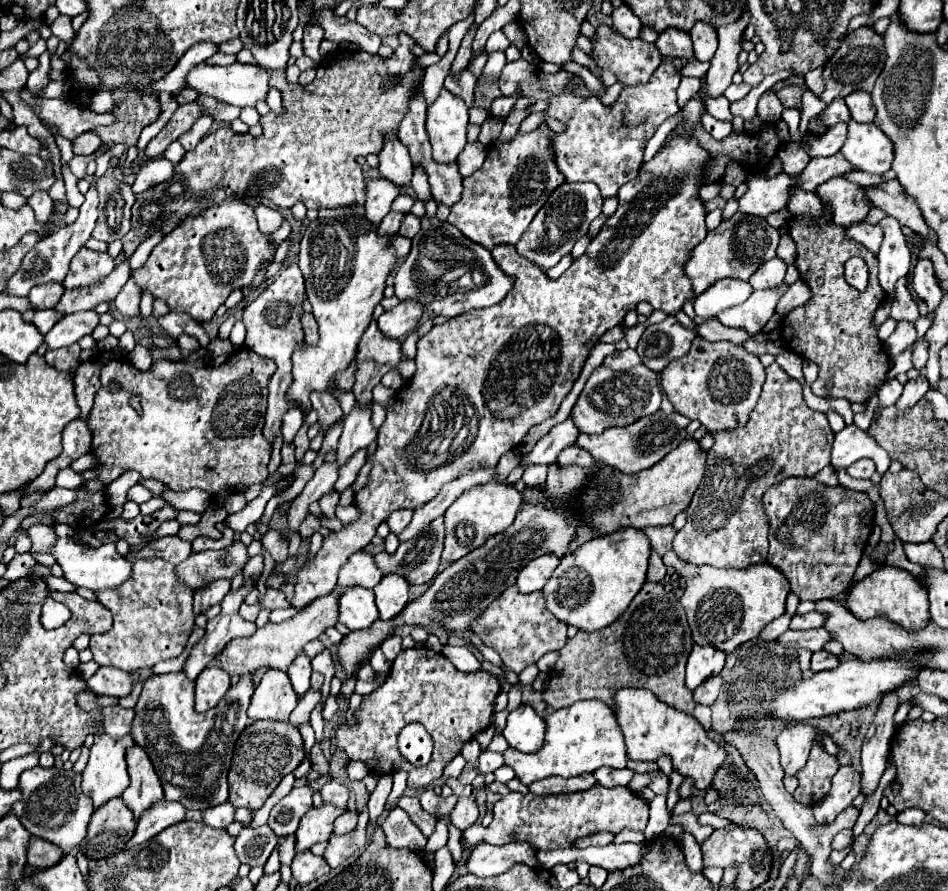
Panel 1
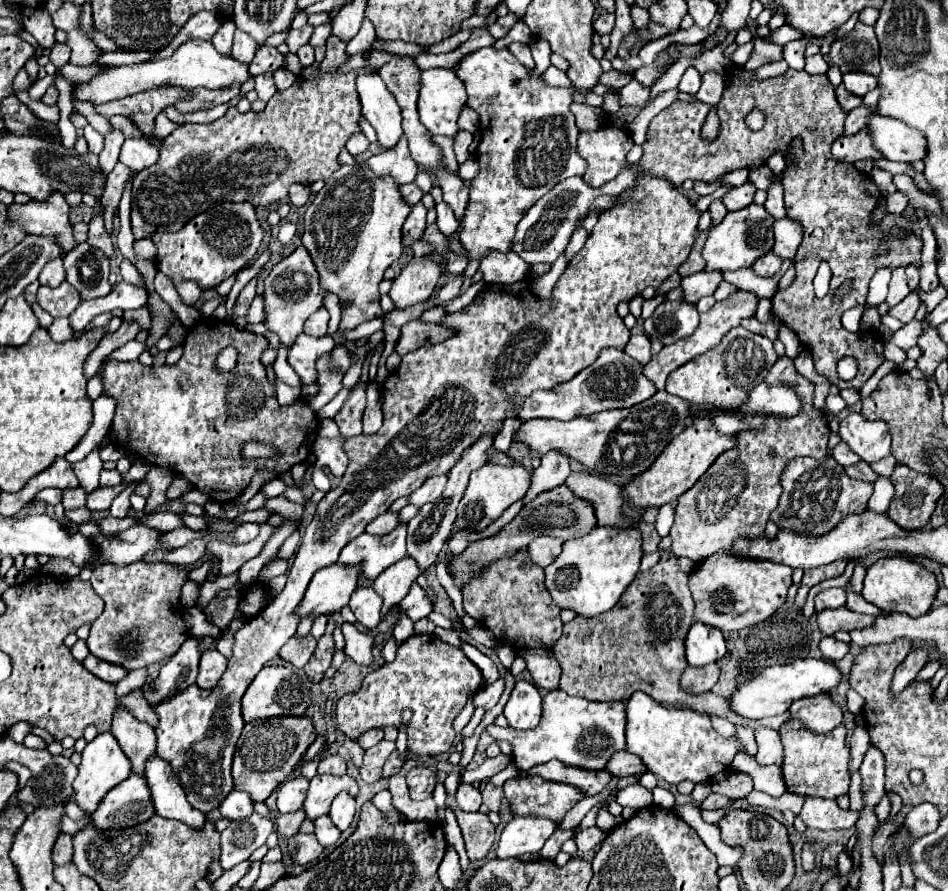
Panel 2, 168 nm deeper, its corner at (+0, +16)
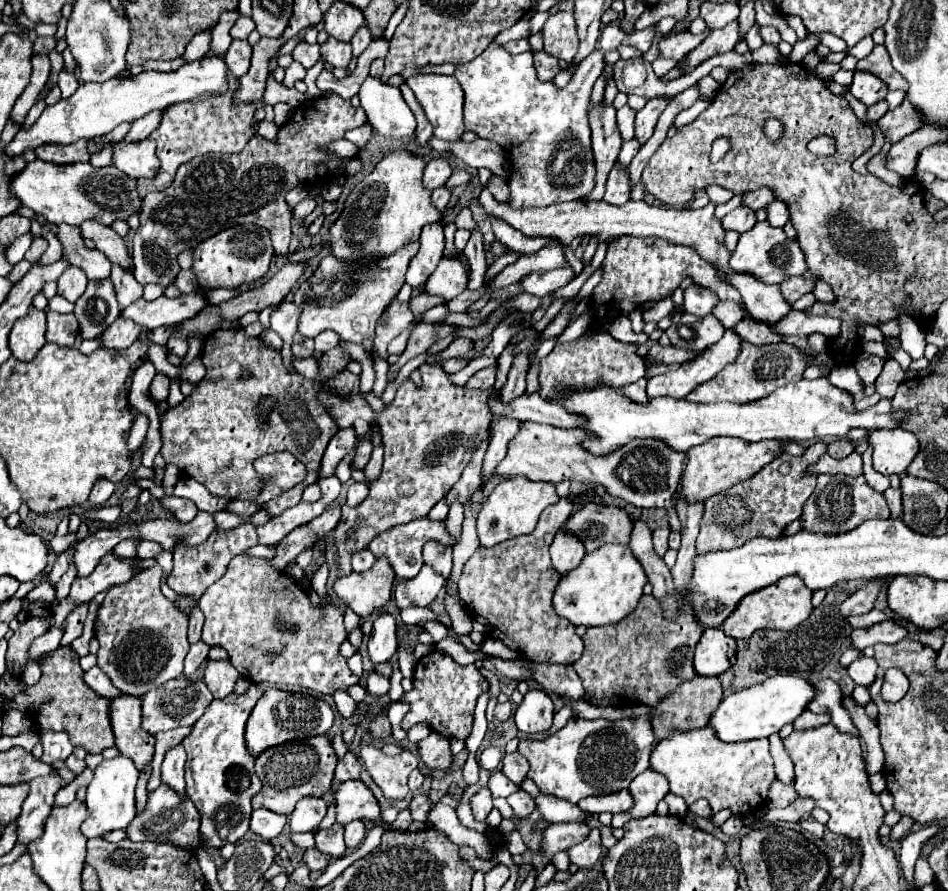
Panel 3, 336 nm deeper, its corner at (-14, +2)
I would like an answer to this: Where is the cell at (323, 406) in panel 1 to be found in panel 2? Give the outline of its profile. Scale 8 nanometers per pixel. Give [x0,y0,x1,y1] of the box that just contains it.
[289,334,335,384]

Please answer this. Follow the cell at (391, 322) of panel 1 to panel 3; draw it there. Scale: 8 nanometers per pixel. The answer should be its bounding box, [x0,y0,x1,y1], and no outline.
[423,258,467,302]

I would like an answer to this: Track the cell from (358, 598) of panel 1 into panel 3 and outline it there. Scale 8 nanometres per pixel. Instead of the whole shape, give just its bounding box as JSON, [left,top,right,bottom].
[369,612,397,664]

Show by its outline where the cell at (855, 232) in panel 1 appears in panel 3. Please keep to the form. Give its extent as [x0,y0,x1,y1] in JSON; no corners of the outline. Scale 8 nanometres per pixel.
[897,312,925,360]

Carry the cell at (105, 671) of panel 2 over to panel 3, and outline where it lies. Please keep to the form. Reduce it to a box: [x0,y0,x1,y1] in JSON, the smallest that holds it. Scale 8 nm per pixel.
[85,666,121,698]

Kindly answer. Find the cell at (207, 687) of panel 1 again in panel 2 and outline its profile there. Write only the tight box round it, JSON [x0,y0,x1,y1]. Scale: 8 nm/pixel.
[197,650,227,688]

